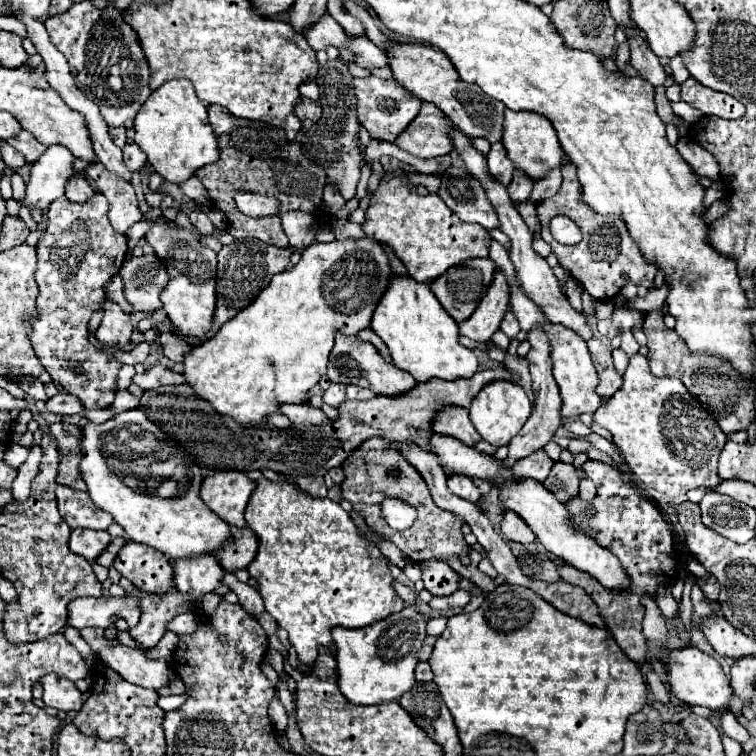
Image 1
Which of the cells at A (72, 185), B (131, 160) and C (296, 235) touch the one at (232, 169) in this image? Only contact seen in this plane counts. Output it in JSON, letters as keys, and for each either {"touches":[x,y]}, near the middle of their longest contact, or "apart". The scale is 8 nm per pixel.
{"A":"apart","B":"apart","C":{"touches":[300,211]}}

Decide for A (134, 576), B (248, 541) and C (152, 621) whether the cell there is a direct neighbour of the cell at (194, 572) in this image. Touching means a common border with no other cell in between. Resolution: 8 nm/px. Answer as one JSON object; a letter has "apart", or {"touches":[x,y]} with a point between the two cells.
{"A":{"touches":[172,575]},"B":{"touches":[218,563]},"C":{"touches":[185,593]}}

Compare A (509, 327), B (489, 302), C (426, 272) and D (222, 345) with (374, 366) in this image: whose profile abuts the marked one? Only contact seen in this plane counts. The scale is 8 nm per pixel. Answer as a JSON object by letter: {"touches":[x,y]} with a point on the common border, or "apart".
{"A":"apart","B":"apart","C":"apart","D":{"touches":[333,346]}}

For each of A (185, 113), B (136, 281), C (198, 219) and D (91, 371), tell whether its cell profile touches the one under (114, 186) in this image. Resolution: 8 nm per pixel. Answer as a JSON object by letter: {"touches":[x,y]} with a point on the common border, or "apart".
{"A":"apart","B":"apart","C":"apart","D":{"touches":[107,212]}}

